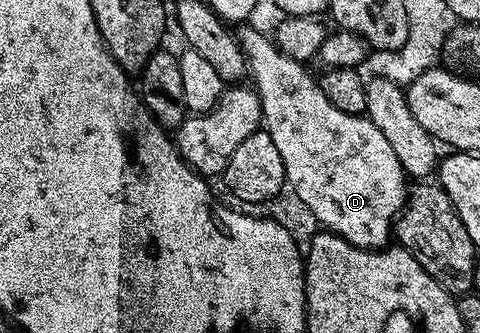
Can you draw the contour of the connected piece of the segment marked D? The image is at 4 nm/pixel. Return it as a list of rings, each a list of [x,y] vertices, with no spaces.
[[[239,26],[236,38],[248,64],[249,78],[254,78],[252,86],[262,102],[264,129],[280,152],[280,161],[284,161],[289,190],[294,190],[295,197],[322,222],[325,230],[344,237],[354,247],[381,249],[387,246],[392,239],[394,221],[406,206],[408,194],[408,176],[400,161],[396,161],[392,145],[388,145],[384,133],[380,133],[370,119],[336,109],[318,88],[315,76],[310,76],[301,62],[279,50],[267,32],[265,35],[250,26]]]

